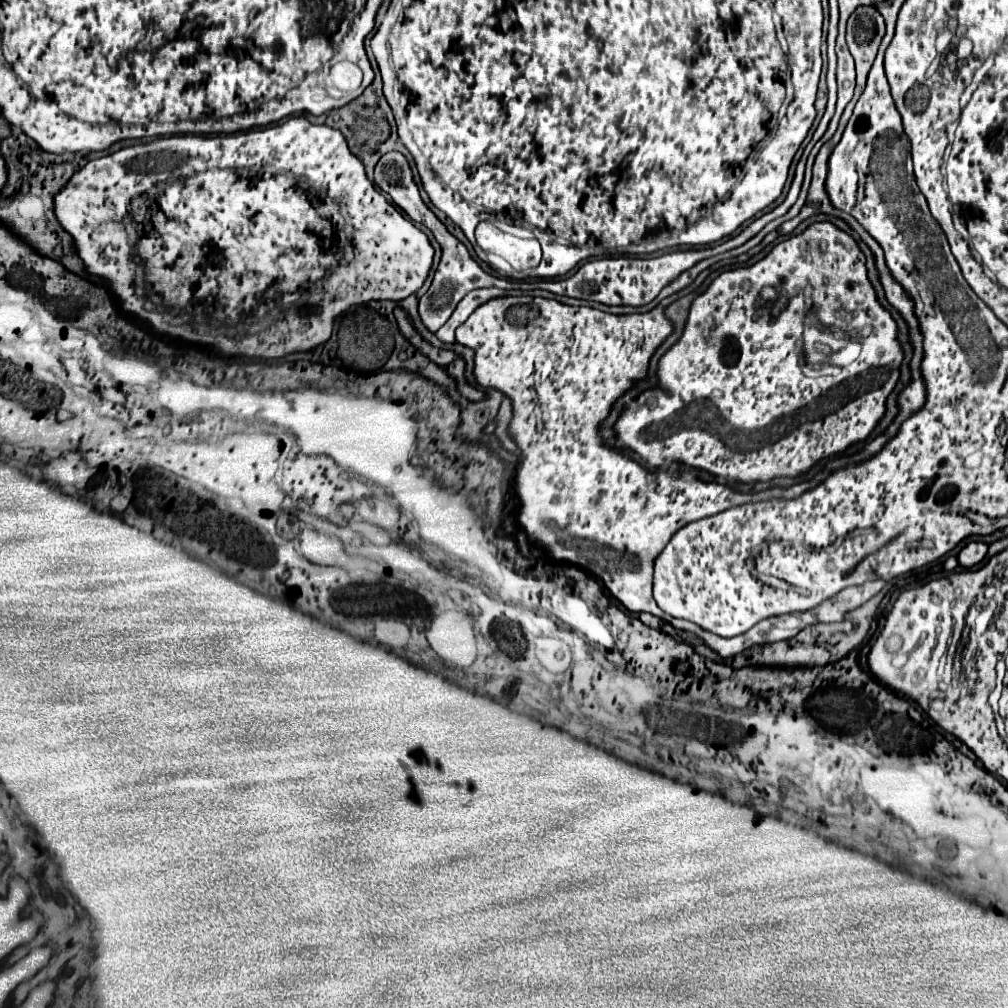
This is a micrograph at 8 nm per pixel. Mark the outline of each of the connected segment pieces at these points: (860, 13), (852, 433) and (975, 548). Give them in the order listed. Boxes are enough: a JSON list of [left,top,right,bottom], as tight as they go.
[[846,6,884,102],[616,222,902,482],[958,542,988,568]]

